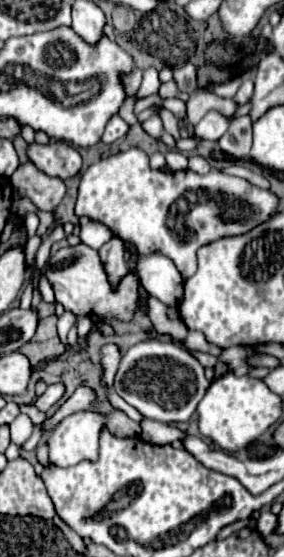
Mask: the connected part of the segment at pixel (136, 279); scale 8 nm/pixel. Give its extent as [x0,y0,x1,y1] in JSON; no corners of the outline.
[46,243,140,321]

